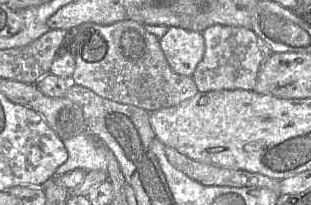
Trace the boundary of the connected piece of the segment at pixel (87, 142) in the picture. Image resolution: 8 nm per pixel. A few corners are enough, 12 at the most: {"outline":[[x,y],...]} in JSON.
{"outline":[[89,130],[62,140],[68,157],[55,177],[75,169],[107,174],[106,145]]}

